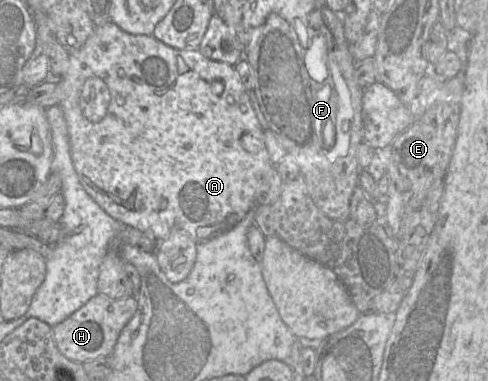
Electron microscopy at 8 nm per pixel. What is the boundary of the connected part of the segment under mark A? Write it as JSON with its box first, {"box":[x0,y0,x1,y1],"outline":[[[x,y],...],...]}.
{"box":[58,21,273,243],"outline":[[[112,21],[95,27],[85,44],[69,57],[70,66],[58,83],[59,106],[67,123],[72,161],[82,187],[108,215],[124,225],[150,232],[158,240],[164,240],[174,232],[186,232],[198,243],[209,241],[234,227],[256,204],[262,175],[273,164],[266,148],[264,130],[235,66],[209,59],[199,49],[178,50],[153,35],[127,33]]]}

